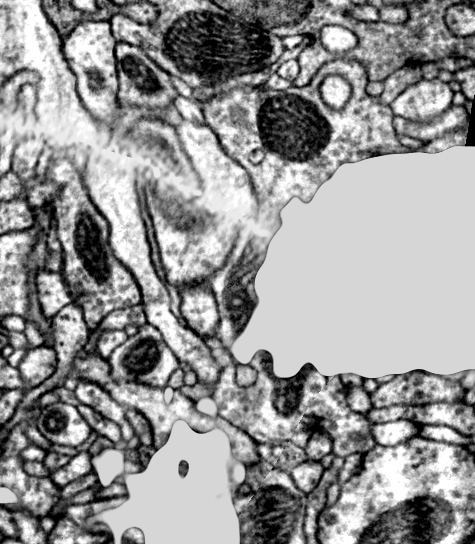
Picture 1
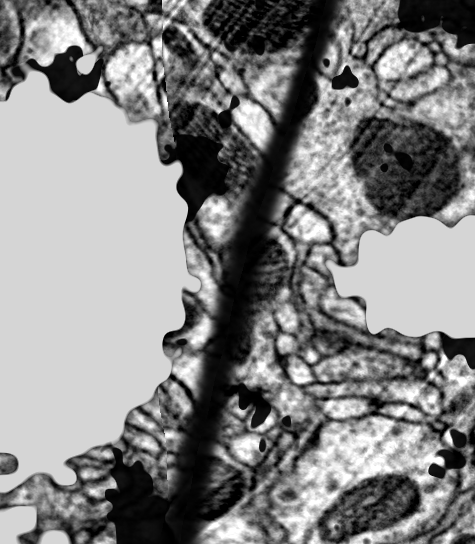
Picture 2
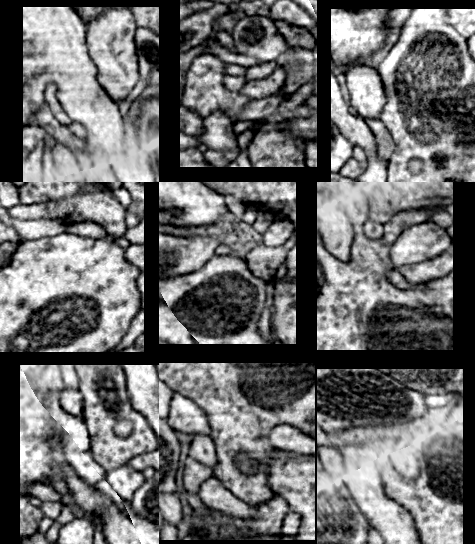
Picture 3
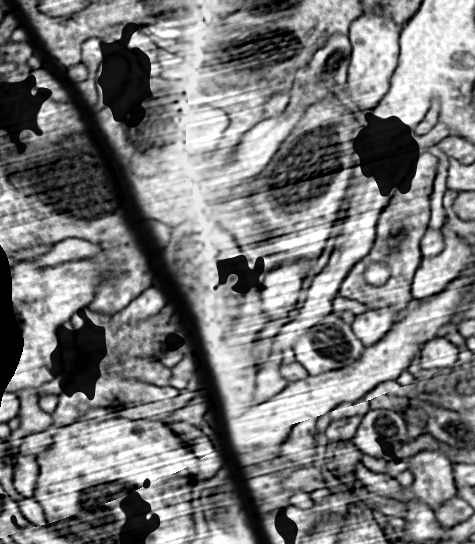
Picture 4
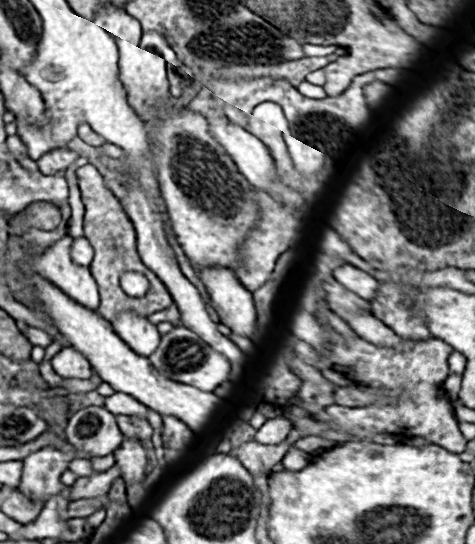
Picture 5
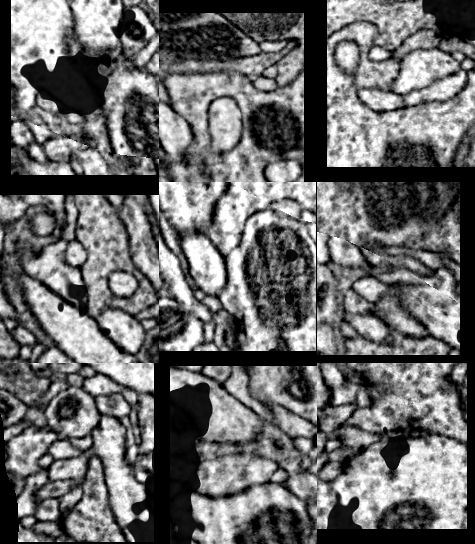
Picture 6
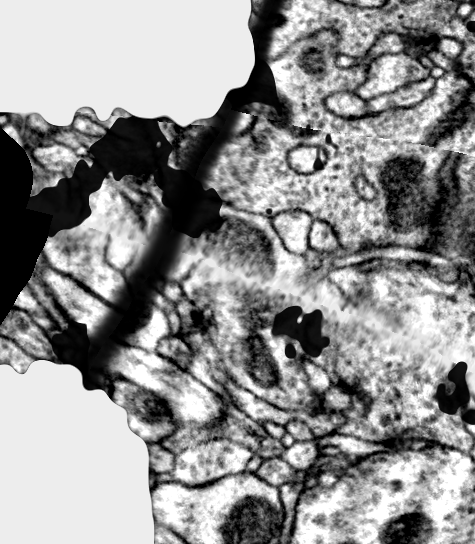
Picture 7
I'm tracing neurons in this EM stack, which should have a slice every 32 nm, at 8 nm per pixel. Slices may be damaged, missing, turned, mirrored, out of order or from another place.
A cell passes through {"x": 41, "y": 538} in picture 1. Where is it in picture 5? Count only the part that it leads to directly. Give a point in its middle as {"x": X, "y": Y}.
{"x": 54, "y": 521}

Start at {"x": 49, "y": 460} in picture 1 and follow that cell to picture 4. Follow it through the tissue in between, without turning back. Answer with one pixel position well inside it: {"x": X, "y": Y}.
{"x": 375, "y": 465}

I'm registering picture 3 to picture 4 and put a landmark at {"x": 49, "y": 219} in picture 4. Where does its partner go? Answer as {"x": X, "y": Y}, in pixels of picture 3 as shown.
{"x": 304, "y": 404}

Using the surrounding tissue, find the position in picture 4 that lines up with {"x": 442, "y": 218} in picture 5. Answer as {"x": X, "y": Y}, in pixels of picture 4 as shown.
{"x": 72, "y": 194}

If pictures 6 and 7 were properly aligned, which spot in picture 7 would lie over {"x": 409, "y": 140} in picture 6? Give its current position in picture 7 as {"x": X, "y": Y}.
{"x": 404, "y": 151}

